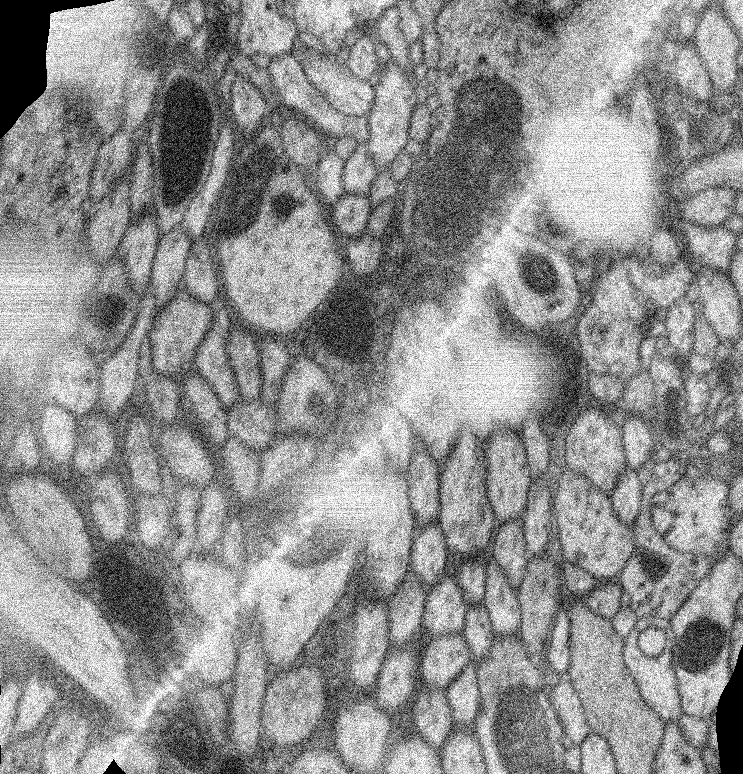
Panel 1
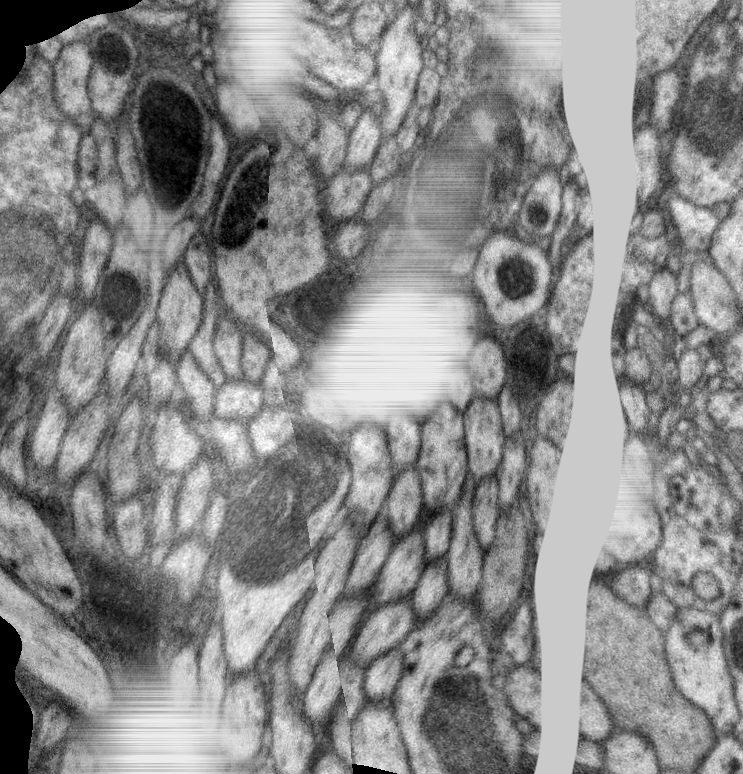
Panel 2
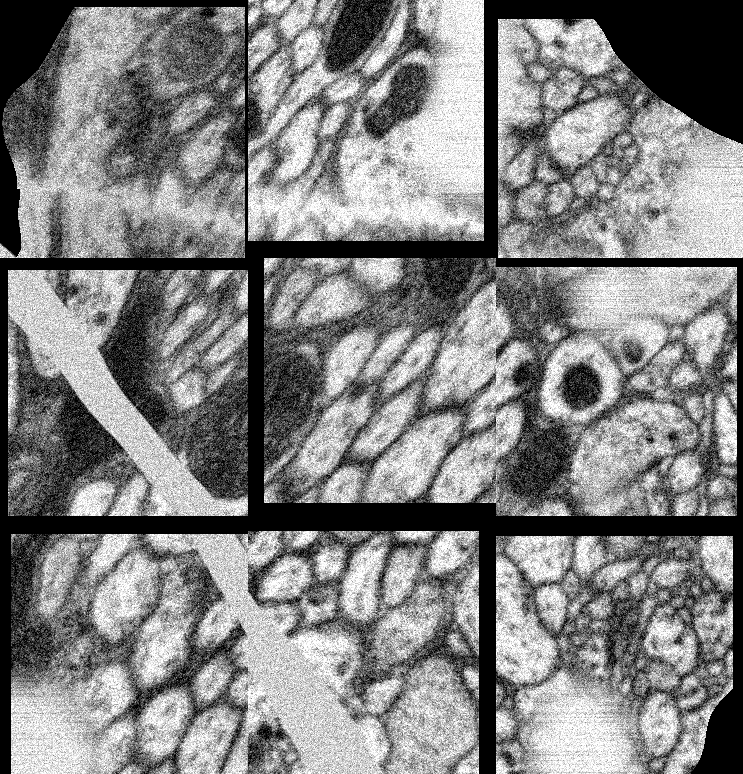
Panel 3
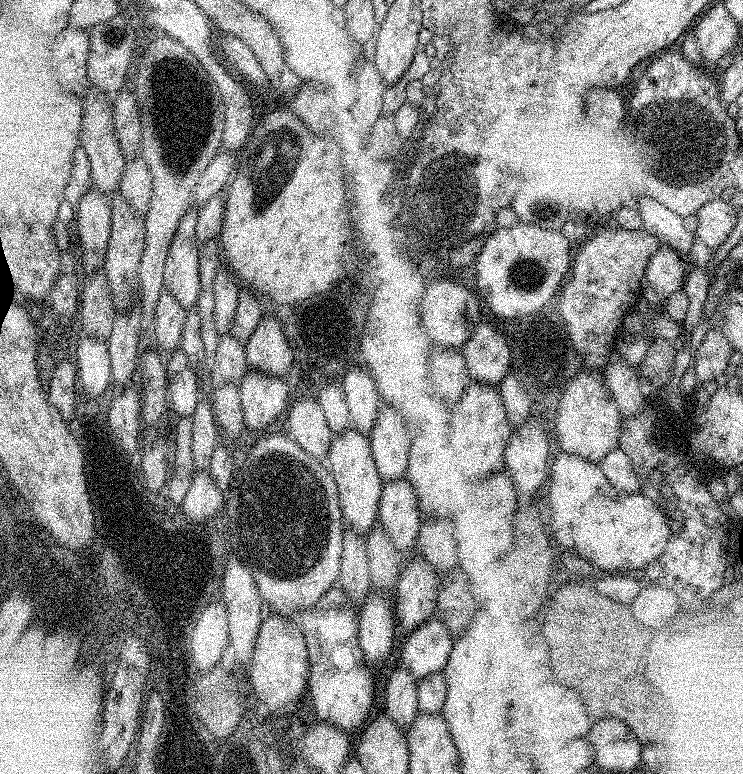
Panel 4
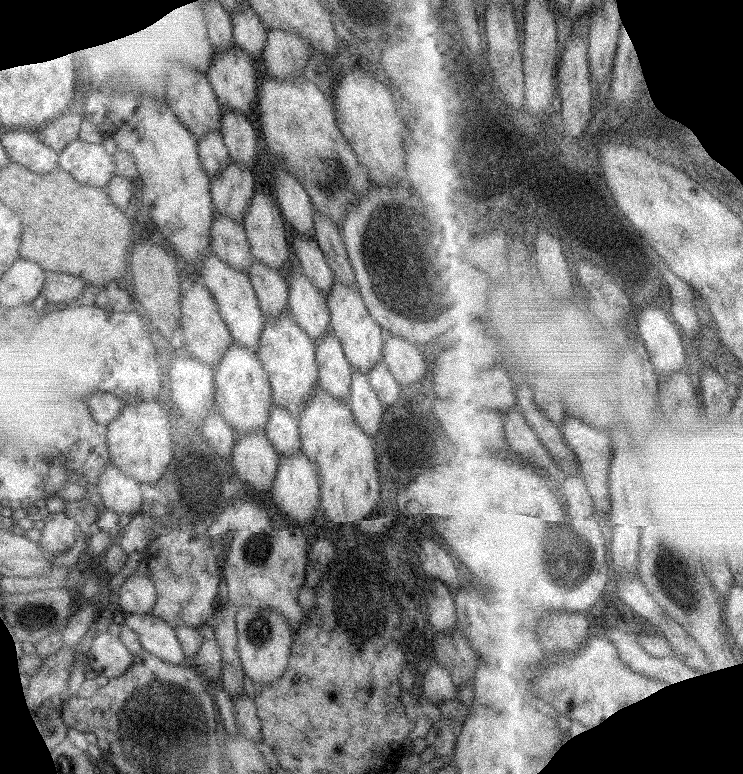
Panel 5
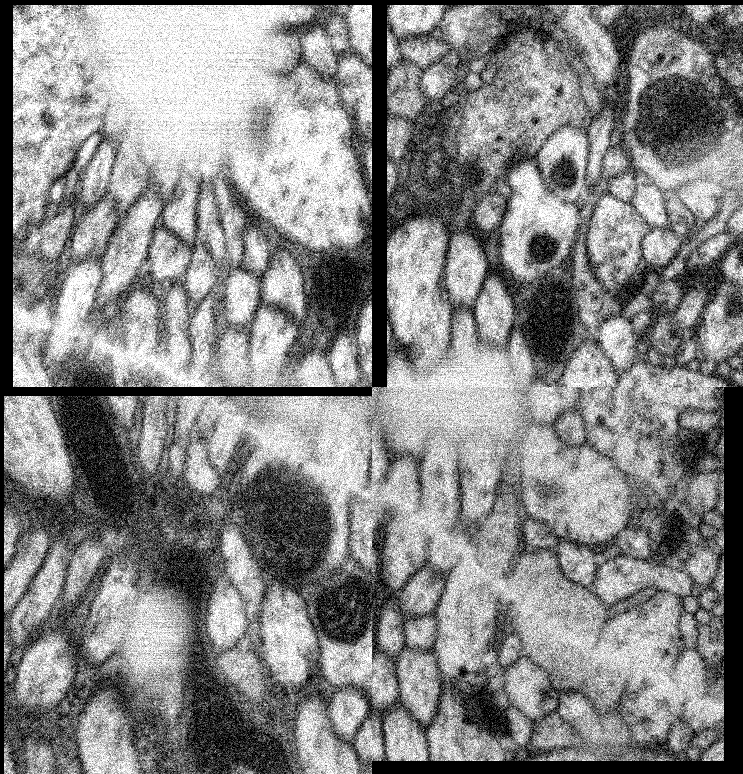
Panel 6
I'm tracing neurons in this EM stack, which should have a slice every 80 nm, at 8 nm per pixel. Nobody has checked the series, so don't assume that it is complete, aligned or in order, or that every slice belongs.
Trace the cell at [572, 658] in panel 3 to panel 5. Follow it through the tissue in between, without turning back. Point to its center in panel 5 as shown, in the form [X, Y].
[37, 449]

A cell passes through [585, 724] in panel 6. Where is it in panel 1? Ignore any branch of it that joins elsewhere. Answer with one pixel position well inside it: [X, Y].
[598, 766]

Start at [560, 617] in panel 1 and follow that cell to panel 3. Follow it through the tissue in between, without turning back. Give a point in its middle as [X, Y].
[379, 694]

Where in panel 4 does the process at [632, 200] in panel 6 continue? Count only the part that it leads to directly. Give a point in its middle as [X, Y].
[661, 222]

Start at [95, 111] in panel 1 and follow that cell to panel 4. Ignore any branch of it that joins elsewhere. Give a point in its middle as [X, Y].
[70, 47]

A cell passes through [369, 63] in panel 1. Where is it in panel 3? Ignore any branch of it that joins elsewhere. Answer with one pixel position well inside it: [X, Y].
[559, 93]

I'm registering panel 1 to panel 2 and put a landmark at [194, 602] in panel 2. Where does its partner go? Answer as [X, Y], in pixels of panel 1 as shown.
[219, 593]

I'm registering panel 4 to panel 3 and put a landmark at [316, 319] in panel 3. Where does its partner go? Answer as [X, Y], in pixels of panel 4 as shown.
[262, 428]

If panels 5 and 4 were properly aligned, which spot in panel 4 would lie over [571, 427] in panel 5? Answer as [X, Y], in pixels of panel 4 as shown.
[185, 281]

